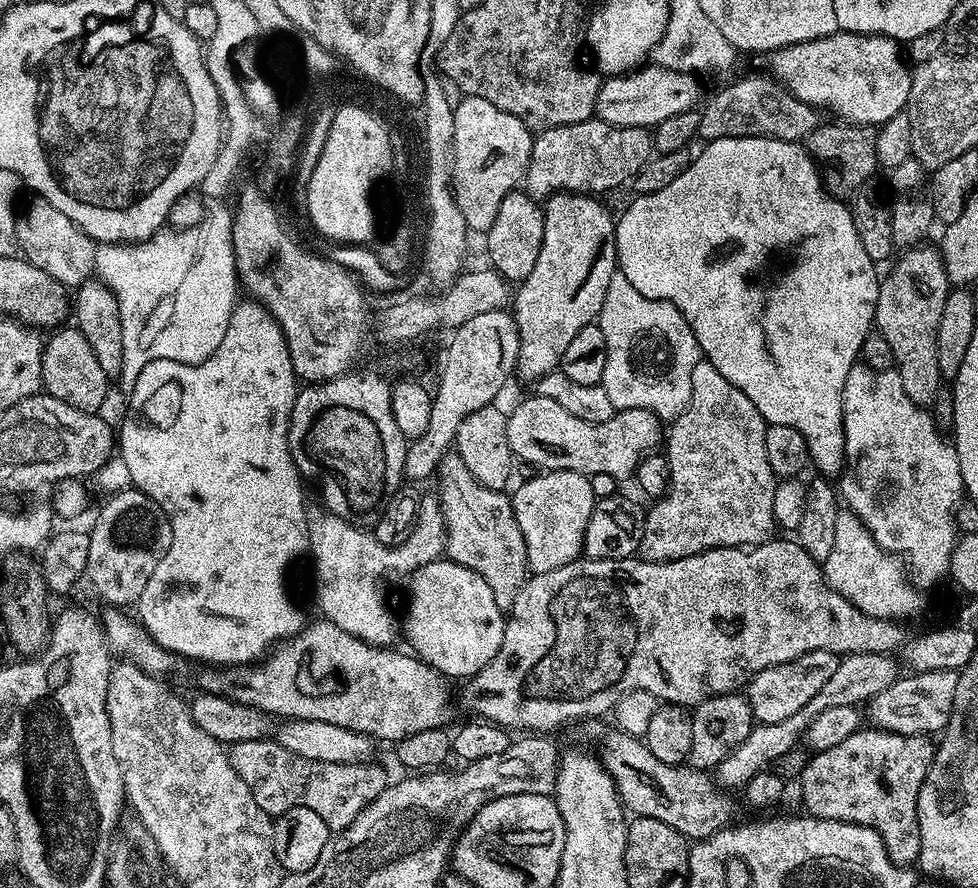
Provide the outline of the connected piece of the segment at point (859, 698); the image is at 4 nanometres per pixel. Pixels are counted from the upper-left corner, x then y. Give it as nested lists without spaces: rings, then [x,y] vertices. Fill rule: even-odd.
[[[882,652],[847,653],[839,661],[837,669],[831,674],[824,688],[814,698],[811,698],[810,702],[806,702],[796,714],[786,718],[785,721],[770,722],[769,724],[757,723],[753,726],[745,741],[719,764],[719,781],[732,790],[737,790],[736,788],[742,787],[743,784],[751,785],[758,773],[771,769],[777,763],[777,760],[782,758],[782,754],[786,754],[787,751],[801,743],[802,737],[812,727],[812,723],[827,708],[839,704],[860,706],[871,701],[872,697],[877,696],[882,690],[890,687],[898,679],[896,658],[895,655]]]

